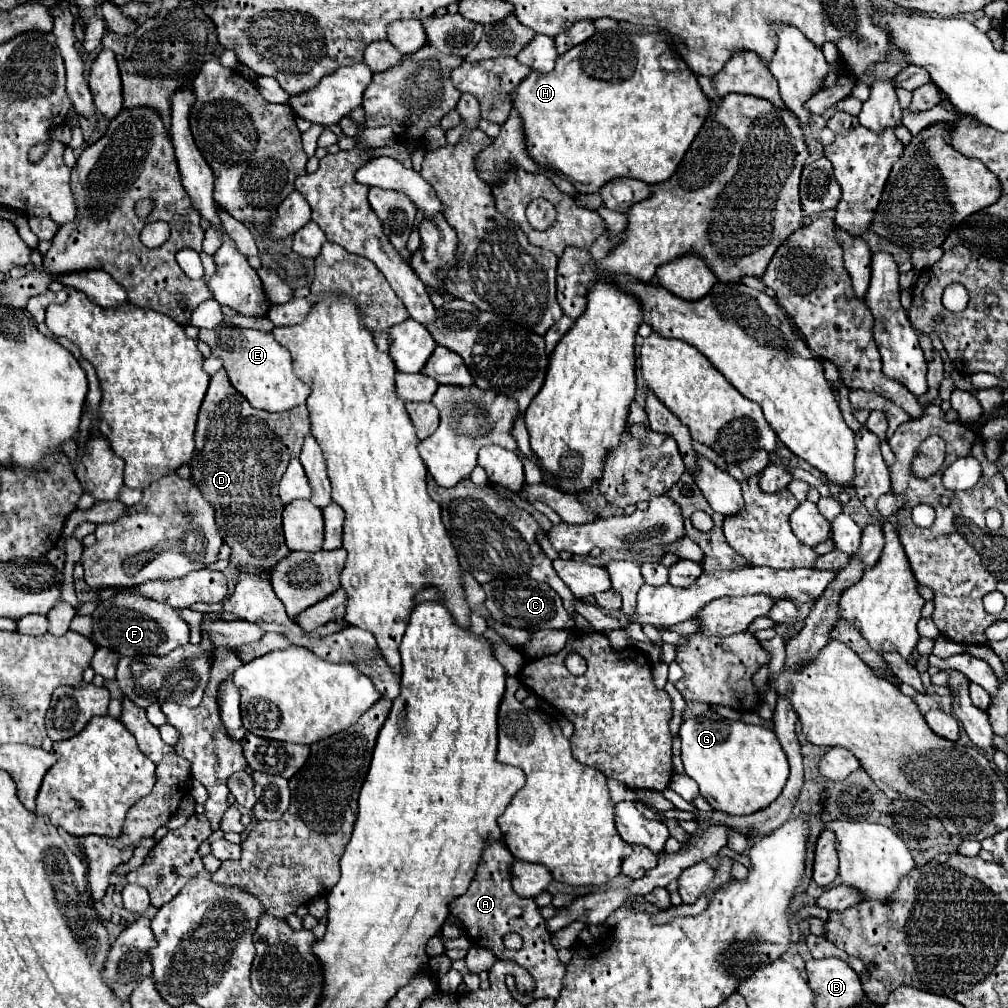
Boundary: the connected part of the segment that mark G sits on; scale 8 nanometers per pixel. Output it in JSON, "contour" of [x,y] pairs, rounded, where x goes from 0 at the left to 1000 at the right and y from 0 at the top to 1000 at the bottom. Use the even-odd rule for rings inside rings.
{"contour":[[[709,705],[680,715],[674,725],[680,767],[693,779],[701,797],[723,809],[745,809],[765,799],[777,785],[783,759],[769,727],[757,719],[717,713]]]}

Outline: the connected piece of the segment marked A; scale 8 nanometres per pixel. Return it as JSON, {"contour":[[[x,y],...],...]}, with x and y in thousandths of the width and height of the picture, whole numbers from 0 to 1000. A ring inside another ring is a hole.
{"contour":[[[491,834],[491,836],[483,838],[483,842],[479,842],[479,850],[475,854],[473,866],[471,866],[463,886],[451,890],[445,896],[445,906],[459,916],[469,938],[489,943],[489,947],[495,951],[511,953],[513,957],[521,959],[529,967],[531,983],[527,987],[517,987],[511,979],[509,969],[501,971],[507,987],[517,997],[525,997],[531,991],[541,991],[541,989],[553,991],[555,989],[555,985],[559,981],[561,957],[553,949],[553,941],[547,936],[547,926],[543,924],[543,916],[541,916],[533,896],[529,892],[519,892],[509,884],[509,880],[507,880],[507,858],[509,858],[509,854],[511,854],[511,850],[505,846],[505,842],[499,836]],[[503,926],[517,928],[519,939],[515,943],[501,941],[499,928],[503,928]]]}

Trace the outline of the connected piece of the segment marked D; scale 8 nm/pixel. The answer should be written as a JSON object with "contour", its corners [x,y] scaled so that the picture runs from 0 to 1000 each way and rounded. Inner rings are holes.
{"contour":[[[219,364],[211,374],[201,396],[195,428],[193,428],[193,453],[189,455],[189,477],[201,489],[201,493],[213,503],[213,513],[221,537],[229,543],[229,559],[239,563],[255,563],[267,566],[277,555],[287,549],[281,527],[279,527],[279,509],[281,501],[275,491],[275,481],[279,471],[285,465],[287,455],[297,453],[301,445],[303,432],[307,430],[307,408],[303,402],[281,410],[267,410],[247,402],[247,398],[229,382],[223,366]]]}

